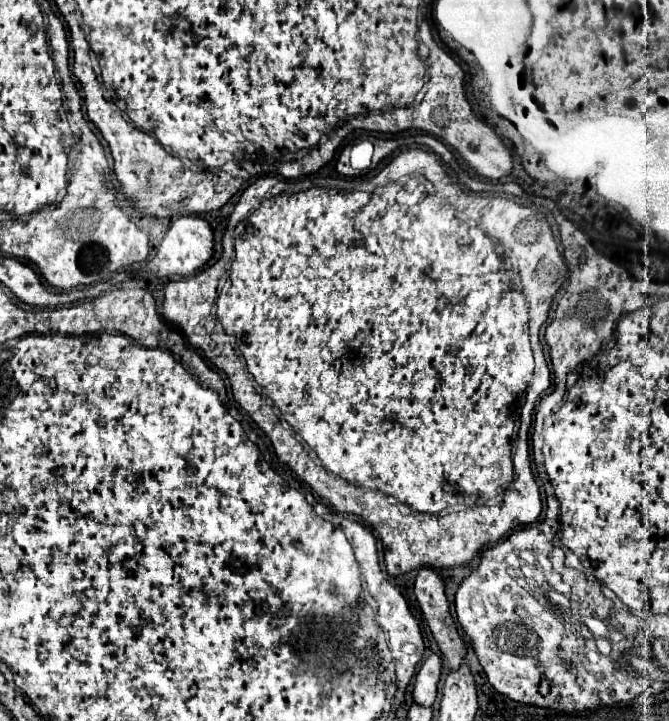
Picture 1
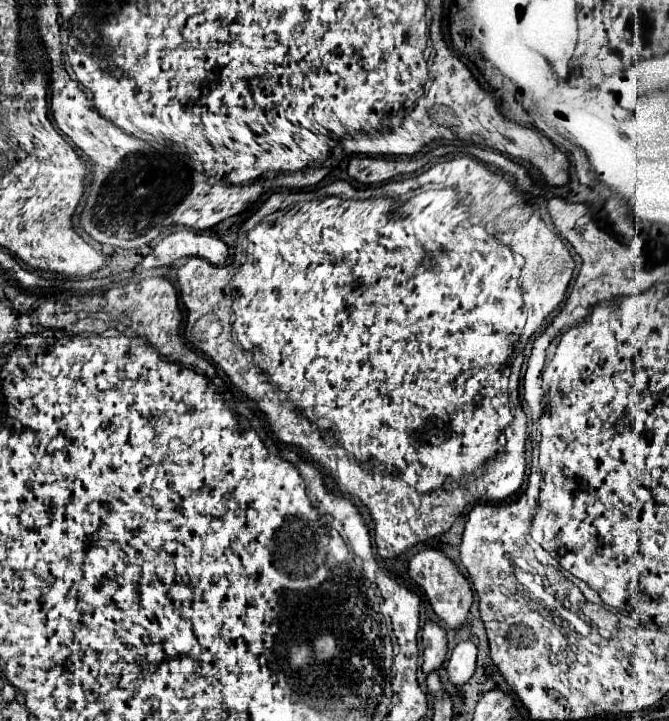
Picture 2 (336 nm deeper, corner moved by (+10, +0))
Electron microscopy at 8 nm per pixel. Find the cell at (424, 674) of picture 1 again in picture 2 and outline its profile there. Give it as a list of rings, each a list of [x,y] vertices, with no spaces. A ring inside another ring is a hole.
[[[429,622],[423,628],[423,674],[429,674],[433,670],[439,670],[445,656],[447,656],[447,638],[445,630],[437,624]]]

